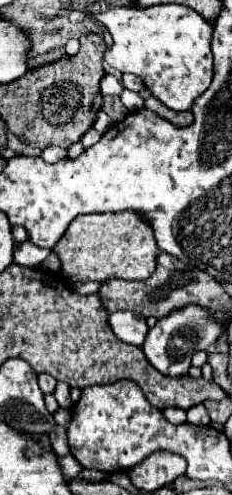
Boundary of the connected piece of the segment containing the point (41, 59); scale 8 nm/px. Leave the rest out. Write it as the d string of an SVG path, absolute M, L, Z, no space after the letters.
M64 46L54 48L54 50L46 52L46 54L40 54L40 56L30 58L30 60L28 60L28 68L36 68L36 66L42 66L42 64L48 64L48 62L52 62L52 60L56 60L56 58L62 58L62 56L66 56Z

